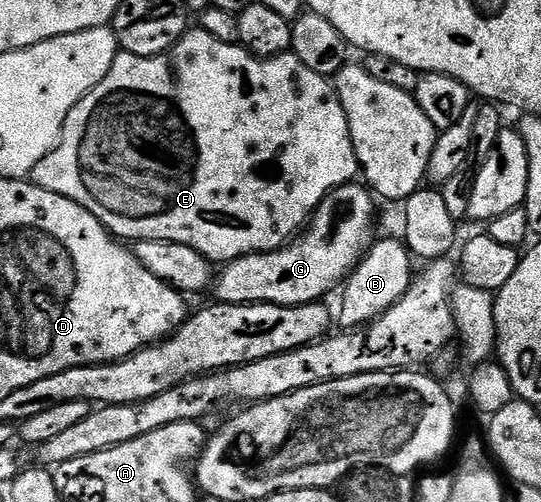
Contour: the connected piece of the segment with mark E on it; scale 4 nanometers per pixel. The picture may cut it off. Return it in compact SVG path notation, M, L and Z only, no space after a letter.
M191 29L175 42L170 51L165 51L162 55L141 57L120 50L109 73L105 73L105 77L85 98L73 105L63 126L59 144L31 170L29 179L41 189L49 189L61 197L69 197L77 201L77 205L89 209L89 213L93 213L93 217L97 217L97 221L101 221L120 240L173 241L189 245L189 249L197 249L197 253L211 260L212 264L226 265L232 259L240 259L242 255L276 251L291 242L306 228L317 205L321 205L326 195L341 185L356 182L359 174L359 162L349 133L349 121L345 121L345 109L341 109L335 84L328 76L313 73L313 69L309 69L309 65L305 65L305 61L301 61L293 53L261 59L242 45L217 41L217 37L209 37L209 33L201 29Z

